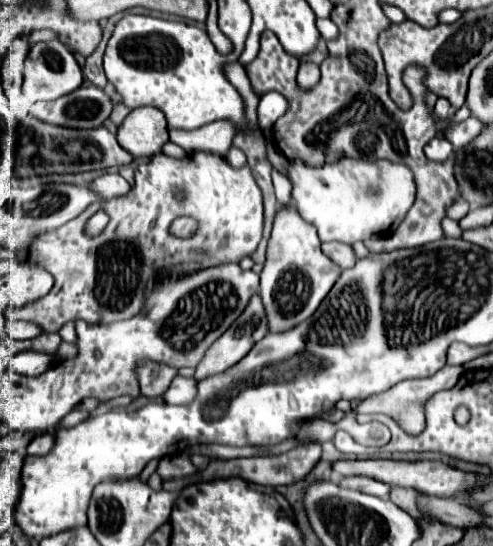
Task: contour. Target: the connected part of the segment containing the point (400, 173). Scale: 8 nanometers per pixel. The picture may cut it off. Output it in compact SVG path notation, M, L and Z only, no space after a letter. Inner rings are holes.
M343 156L341 160L325 162L323 166L309 166L303 160L295 158L295 160L287 160L287 176L293 184L291 196L293 196L293 202L301 214L301 218L317 228L321 242L337 240L337 242L353 244L357 240L367 240L375 234L391 236L415 202L413 172L405 164L391 162L391 160L373 160L371 162L371 160Z

